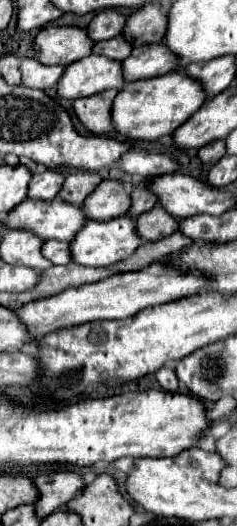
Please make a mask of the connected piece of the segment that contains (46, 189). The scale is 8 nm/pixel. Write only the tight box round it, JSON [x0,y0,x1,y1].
[29,171,63,201]

